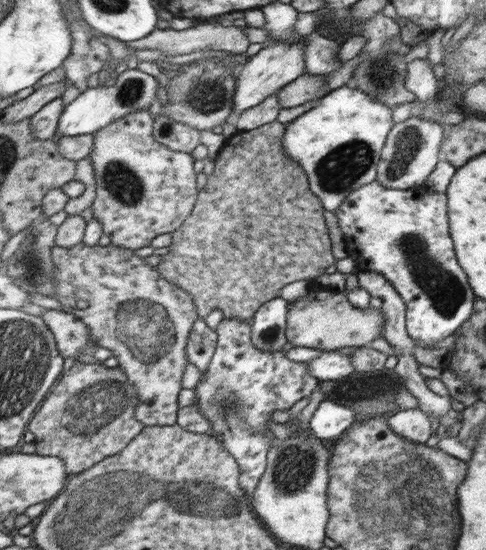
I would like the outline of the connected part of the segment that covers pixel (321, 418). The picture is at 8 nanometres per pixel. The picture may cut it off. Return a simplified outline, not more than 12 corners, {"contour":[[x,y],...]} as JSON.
{"contour":[[322,400],[308,422],[331,443],[356,420],[354,410]]}

